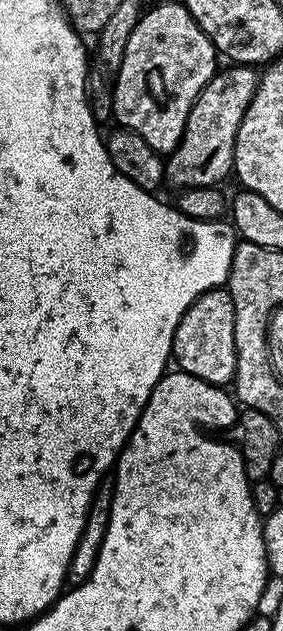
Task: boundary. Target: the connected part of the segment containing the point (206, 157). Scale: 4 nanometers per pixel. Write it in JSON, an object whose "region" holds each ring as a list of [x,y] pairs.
{"region":[[[230,65],[227,69],[220,69],[215,77],[201,90],[201,94],[193,102],[193,110],[189,110],[189,118],[185,122],[185,130],[181,134],[181,142],[178,148],[171,151],[171,155],[166,157],[165,160],[165,180],[168,185],[172,184],[175,190],[182,190],[185,188],[196,188],[197,186],[217,186],[220,185],[221,181],[227,174],[228,176],[232,173],[235,163],[235,146],[236,146],[236,134],[240,128],[241,118],[244,117],[245,110],[248,109],[249,102],[253,98],[253,94],[256,92],[256,86],[258,84],[258,71],[252,65]]]}

